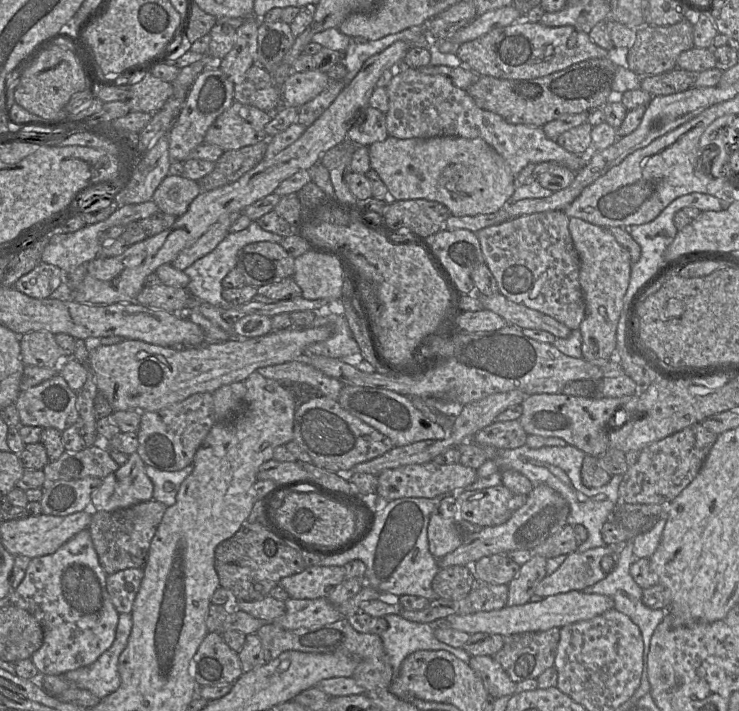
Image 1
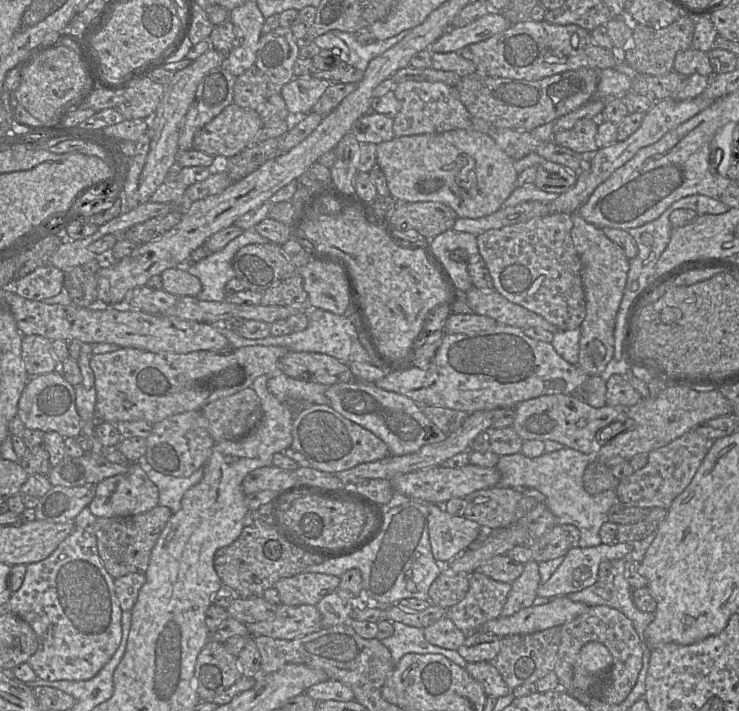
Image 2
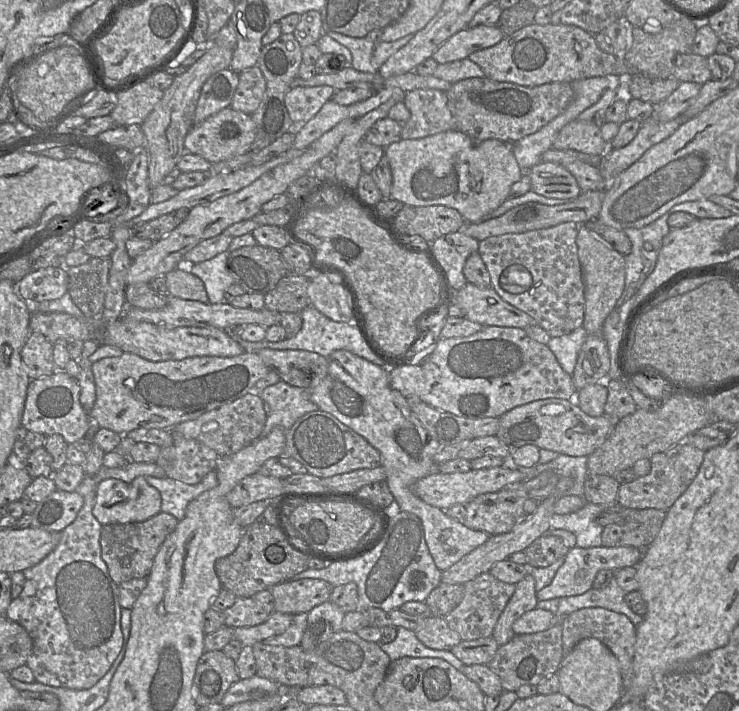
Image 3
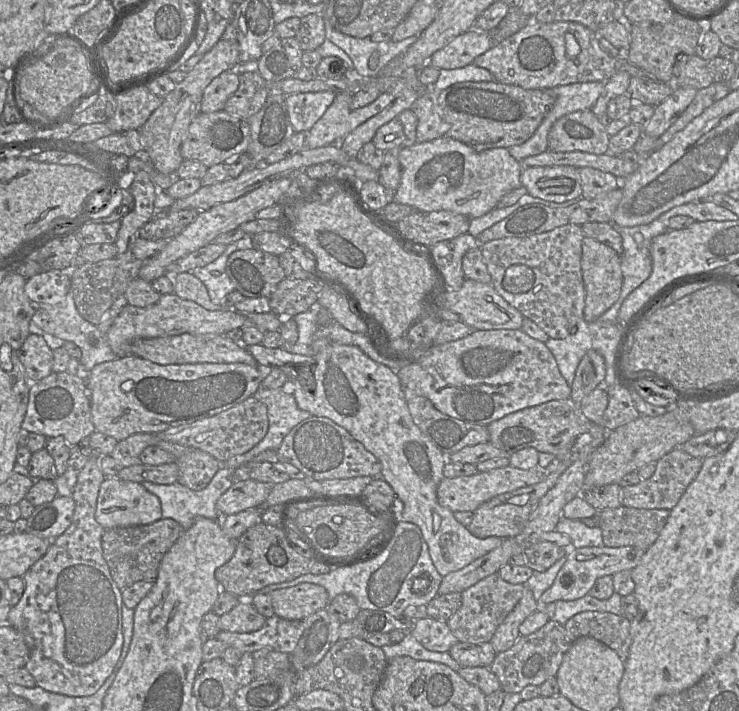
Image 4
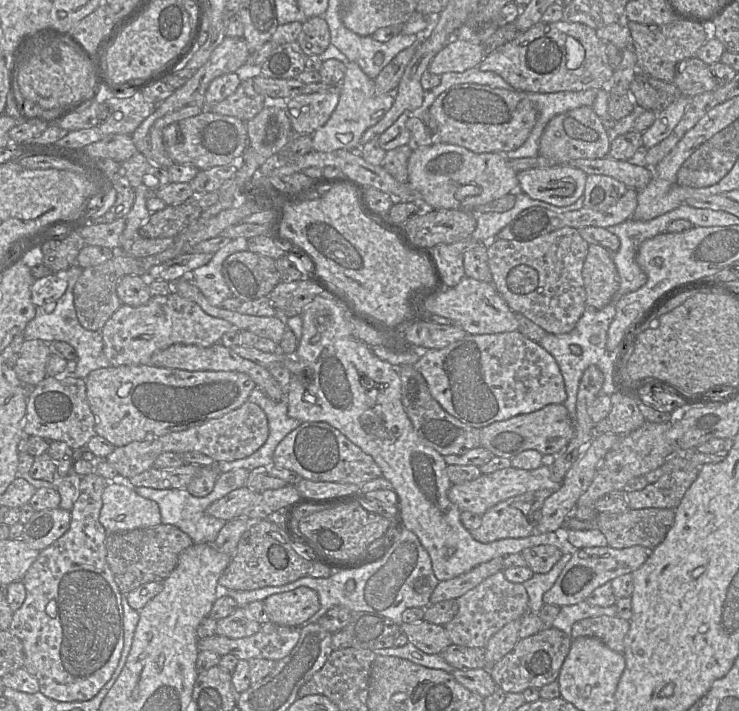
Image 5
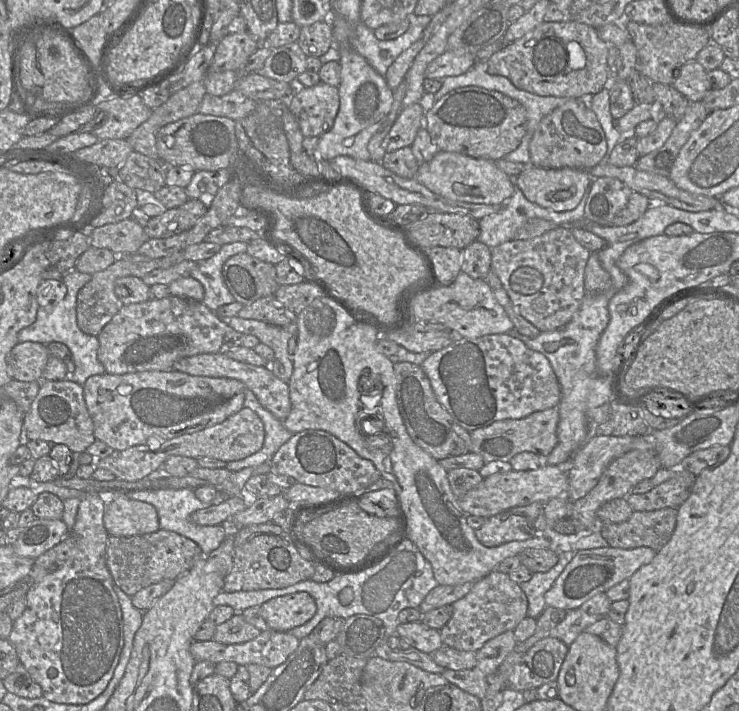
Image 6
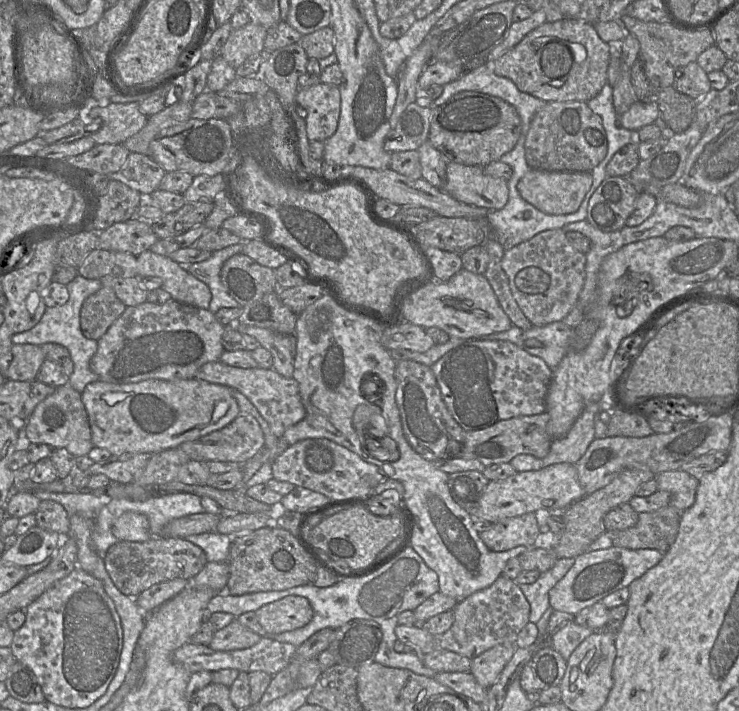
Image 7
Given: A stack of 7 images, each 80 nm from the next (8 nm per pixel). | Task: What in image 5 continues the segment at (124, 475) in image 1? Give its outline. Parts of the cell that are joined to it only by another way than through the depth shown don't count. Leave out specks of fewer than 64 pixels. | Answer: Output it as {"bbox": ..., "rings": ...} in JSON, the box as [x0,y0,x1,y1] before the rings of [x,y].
{"bbox":[99,480,161,534],"rings":[[[117,480],[105,484],[99,522],[108,534],[127,532],[160,525],[161,514],[155,501],[139,496],[135,488]]]}

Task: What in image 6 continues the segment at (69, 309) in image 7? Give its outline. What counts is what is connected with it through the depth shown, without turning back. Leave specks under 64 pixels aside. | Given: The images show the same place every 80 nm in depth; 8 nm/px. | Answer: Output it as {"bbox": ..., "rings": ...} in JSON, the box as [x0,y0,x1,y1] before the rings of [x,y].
{"bbox":[18,269,105,386],"rings":[[[74,269],[64,274],[62,281],[66,285],[67,294],[55,306],[38,307],[36,320],[28,327],[23,328],[18,333],[19,342],[38,342],[49,344],[51,342],[61,342],[71,351],[72,361],[75,364],[75,371],[69,374],[66,379],[70,379],[83,386],[85,381],[93,375],[104,374],[105,368],[98,360],[99,340],[97,336],[91,336],[80,330],[77,324],[76,302],[79,290],[91,279],[90,274],[79,272]]]}

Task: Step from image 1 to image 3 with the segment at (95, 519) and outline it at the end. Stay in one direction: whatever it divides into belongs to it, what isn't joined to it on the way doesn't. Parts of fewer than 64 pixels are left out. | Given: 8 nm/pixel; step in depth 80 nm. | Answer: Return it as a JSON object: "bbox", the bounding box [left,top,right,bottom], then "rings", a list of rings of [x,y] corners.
{"bbox":[101,511,178,585],"rings":[[[161,511],[143,522],[102,525],[101,557],[113,581],[119,585],[134,578],[147,578],[161,545],[175,530],[178,522],[173,515]]]}

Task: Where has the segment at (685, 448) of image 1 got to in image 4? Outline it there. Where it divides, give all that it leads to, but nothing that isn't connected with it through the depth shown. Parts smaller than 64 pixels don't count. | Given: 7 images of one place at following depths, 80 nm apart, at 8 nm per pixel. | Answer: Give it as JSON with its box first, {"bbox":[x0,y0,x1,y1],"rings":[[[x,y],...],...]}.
{"bbox":[621,447,703,510],"rings":[[[676,447],[656,462],[655,472],[650,478],[641,480],[636,485],[621,488],[622,505],[638,509],[671,510],[698,475],[702,463],[703,459],[696,458],[680,447]]]}

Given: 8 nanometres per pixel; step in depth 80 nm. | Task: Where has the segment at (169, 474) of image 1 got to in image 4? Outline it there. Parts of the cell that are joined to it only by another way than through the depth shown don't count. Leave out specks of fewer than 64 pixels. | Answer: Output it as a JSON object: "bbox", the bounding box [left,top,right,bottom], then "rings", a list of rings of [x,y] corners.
{"bbox":[142,466,234,530],"rings":[[[221,466],[207,487],[200,491],[191,490],[178,481],[170,485],[160,485],[152,482],[143,482],[142,484],[147,491],[159,498],[162,518],[173,519],[178,522],[184,530],[187,530],[200,517],[217,519],[222,522],[222,518],[220,518],[220,514],[216,509],[216,503],[221,495],[224,494],[234,482],[234,470]]]}

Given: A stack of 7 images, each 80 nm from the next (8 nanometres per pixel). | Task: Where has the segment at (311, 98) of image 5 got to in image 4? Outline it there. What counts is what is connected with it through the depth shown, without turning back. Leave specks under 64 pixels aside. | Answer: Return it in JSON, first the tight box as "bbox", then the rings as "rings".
{"bbox":[286,90,336,132],"rings":[[[330,90],[287,95],[286,105],[294,131],[308,132],[323,116],[335,97],[336,93]]]}

